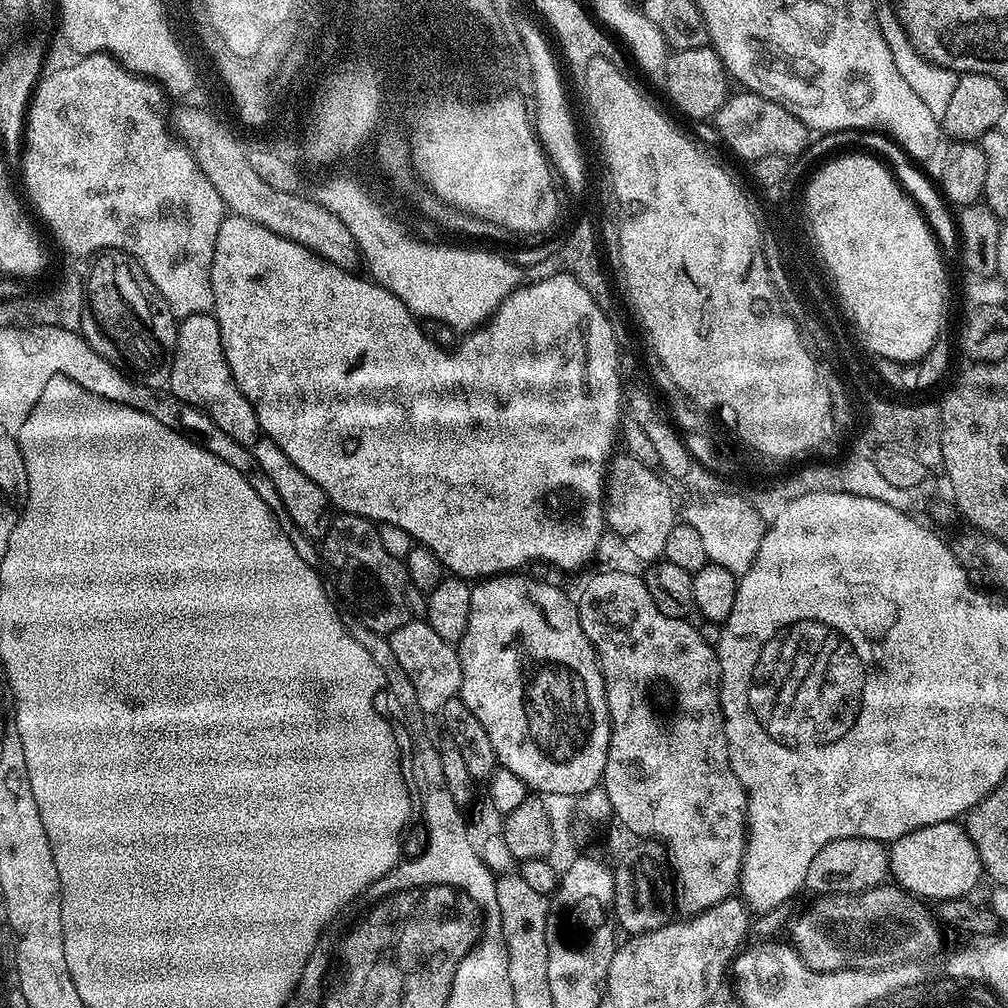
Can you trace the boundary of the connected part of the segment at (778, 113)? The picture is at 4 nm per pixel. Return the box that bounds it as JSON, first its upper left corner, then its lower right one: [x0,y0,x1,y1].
[715,90,810,162]

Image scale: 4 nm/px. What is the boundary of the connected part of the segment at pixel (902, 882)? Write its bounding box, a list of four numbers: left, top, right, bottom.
[887,820,982,901]

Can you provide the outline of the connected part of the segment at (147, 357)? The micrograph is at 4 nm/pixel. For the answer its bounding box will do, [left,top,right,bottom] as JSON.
[79,255,178,390]

